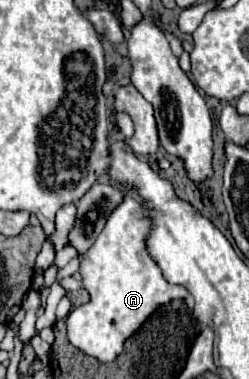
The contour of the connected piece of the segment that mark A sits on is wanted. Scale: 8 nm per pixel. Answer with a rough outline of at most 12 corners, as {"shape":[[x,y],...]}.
{"shape":[[126,195],[80,265],[90,301],[68,341],[114,361],[158,307],[188,297]]}

